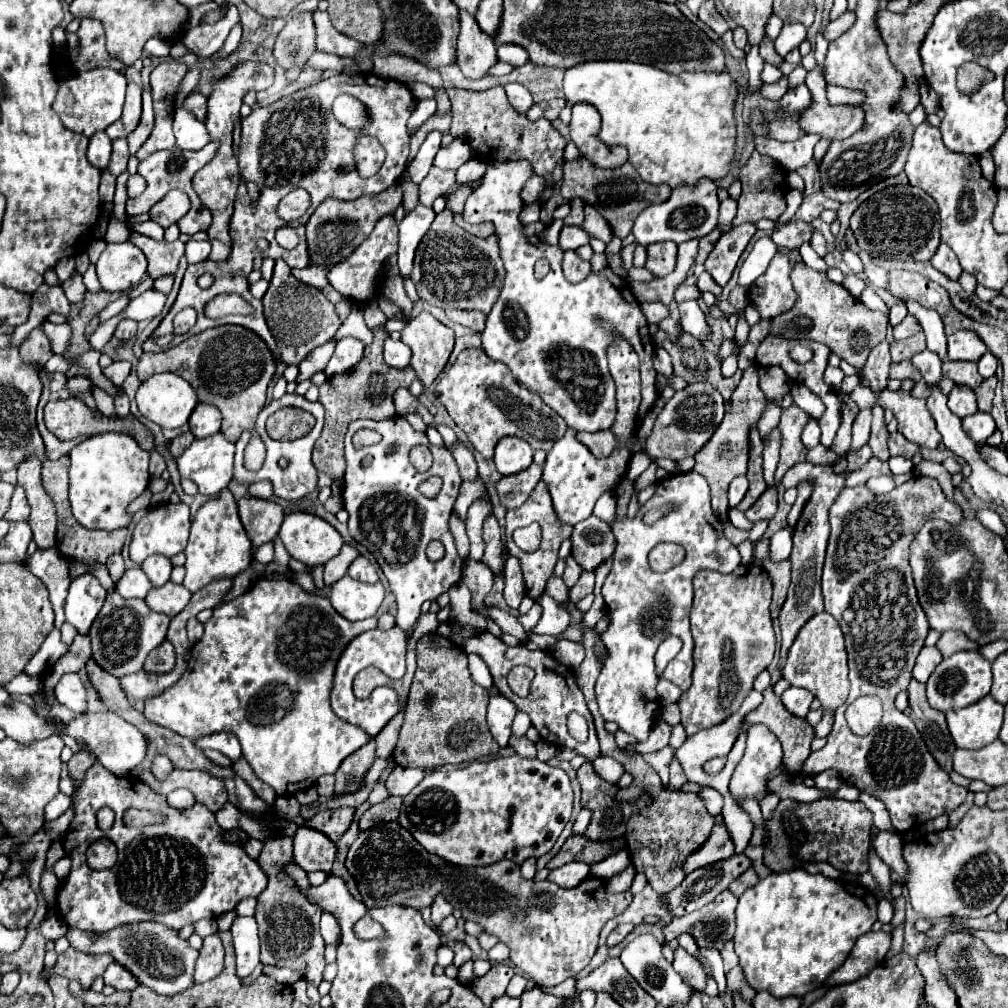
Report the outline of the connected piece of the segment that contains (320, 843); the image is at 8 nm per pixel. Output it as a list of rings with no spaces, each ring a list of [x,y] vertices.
[[[298,827],[294,835],[294,861],[304,871],[328,871],[331,875],[334,855],[336,845],[324,833]]]

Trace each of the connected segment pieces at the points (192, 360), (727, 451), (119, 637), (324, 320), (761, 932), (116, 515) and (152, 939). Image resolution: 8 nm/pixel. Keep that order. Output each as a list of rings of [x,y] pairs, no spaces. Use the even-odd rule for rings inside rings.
[[[224,325],[192,335],[168,351],[144,353],[138,363],[138,379],[146,381],[148,377],[164,371],[184,377],[194,387],[202,403],[210,403],[220,409],[224,417],[220,433],[228,441],[236,443],[244,429],[254,427],[256,415],[266,403],[266,387],[276,365],[278,359],[262,337],[240,325]]]
[[[752,365],[744,371],[740,385],[736,387],[736,391],[732,393],[732,405],[726,409],[724,421],[720,423],[720,427],[716,429],[716,433],[712,435],[712,441],[708,441],[704,445],[704,449],[700,449],[696,453],[696,465],[694,471],[704,475],[706,481],[710,483],[710,491],[712,491],[712,511],[718,517],[724,517],[728,511],[728,499],[726,499],[726,491],[730,481],[736,475],[744,475],[746,473],[746,463],[748,463],[748,429],[760,419],[760,413],[764,409],[764,393],[758,387],[758,369]]]
[[[116,591],[108,593],[100,615],[94,621],[94,627],[90,629],[92,635],[92,647],[94,647],[94,659],[96,663],[112,673],[114,677],[122,677],[134,671],[140,671],[144,665],[146,655],[162,645],[166,639],[166,631],[170,625],[170,617],[152,611],[142,599],[122,599]],[[106,641],[106,643],[104,643]],[[106,645],[106,647],[104,647]],[[102,653],[102,655],[100,655]]]
[[[282,259],[276,261],[274,275],[270,279],[270,287],[262,303],[264,303],[266,323],[270,327],[272,337],[276,339],[280,361],[286,365],[298,365],[312,349],[330,341],[338,331],[338,327],[342,325],[334,305],[322,295],[322,291],[298,281],[290,273],[290,267],[286,265],[286,261]]]
[[[804,869],[770,873],[758,885],[750,887],[736,907],[734,949],[748,985],[756,991],[768,991],[774,997],[804,997],[818,989],[846,961],[856,939],[872,929],[876,923],[876,905],[878,899],[860,883],[854,887],[838,879],[828,879],[822,873],[810,875]]]
[[[112,431],[78,443],[70,451],[70,461],[70,503],[76,521],[88,529],[114,531],[126,527],[130,523],[126,505],[134,501],[150,481],[150,451],[142,449],[132,435]]]
[[[136,923],[136,925],[122,925],[108,933],[84,933],[80,929],[68,929],[66,939],[78,951],[100,955],[112,953],[114,959],[124,965],[140,985],[150,987],[158,995],[176,995],[184,989],[196,985],[194,981],[194,967],[196,967],[196,951],[176,935],[174,929],[168,929],[162,923]]]

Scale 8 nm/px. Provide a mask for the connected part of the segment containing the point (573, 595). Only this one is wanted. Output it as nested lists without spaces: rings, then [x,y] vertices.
[[[584,571],[578,579],[578,583],[570,589],[570,599],[574,603],[578,603],[580,599],[584,599],[592,591],[594,591],[594,571]]]

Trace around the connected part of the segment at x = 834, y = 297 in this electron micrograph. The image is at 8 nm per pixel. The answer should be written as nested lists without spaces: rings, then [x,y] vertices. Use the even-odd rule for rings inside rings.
[[[786,249],[792,257],[792,285],[796,289],[796,305],[792,311],[776,315],[770,319],[770,335],[780,335],[784,339],[812,339],[828,345],[832,353],[842,357],[854,367],[864,367],[868,353],[886,337],[888,317],[882,313],[866,309],[866,305],[854,299],[842,285],[826,279],[822,271],[810,269],[798,249]]]

